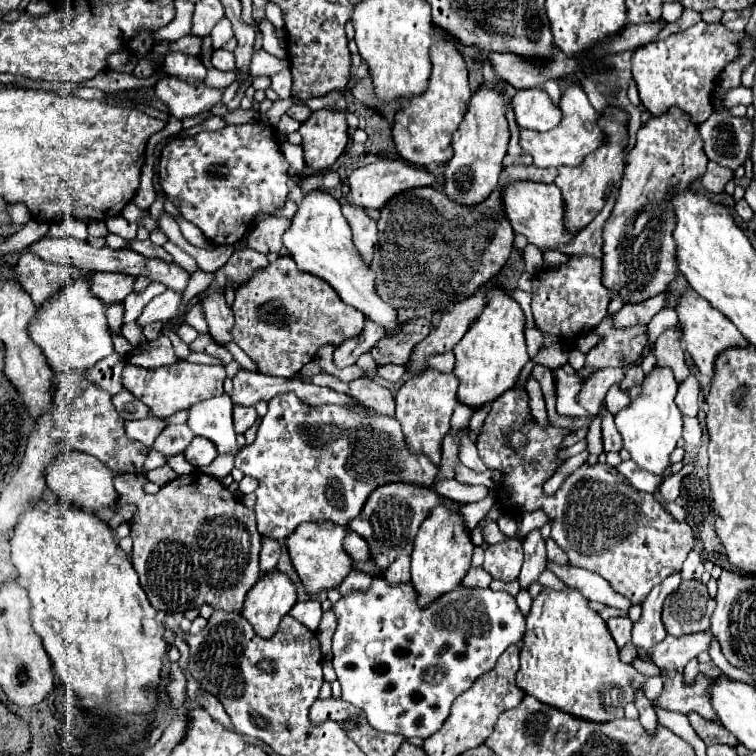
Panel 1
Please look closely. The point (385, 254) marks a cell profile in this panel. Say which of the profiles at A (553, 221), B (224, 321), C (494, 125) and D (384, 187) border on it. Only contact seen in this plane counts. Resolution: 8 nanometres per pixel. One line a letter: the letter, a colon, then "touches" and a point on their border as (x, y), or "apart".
A: touches (505, 212)
B: apart
C: touches (464, 205)
D: touches (406, 191)

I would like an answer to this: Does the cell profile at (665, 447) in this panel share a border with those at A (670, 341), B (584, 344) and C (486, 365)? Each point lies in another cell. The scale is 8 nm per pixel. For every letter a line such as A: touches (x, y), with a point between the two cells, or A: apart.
A: touches (671, 371)
B: apart
C: apart

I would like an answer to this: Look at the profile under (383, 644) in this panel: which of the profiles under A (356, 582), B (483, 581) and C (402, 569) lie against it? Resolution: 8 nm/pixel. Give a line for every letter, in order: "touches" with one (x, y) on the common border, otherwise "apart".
A: touches (360, 590)
B: touches (474, 588)
C: touches (393, 583)

